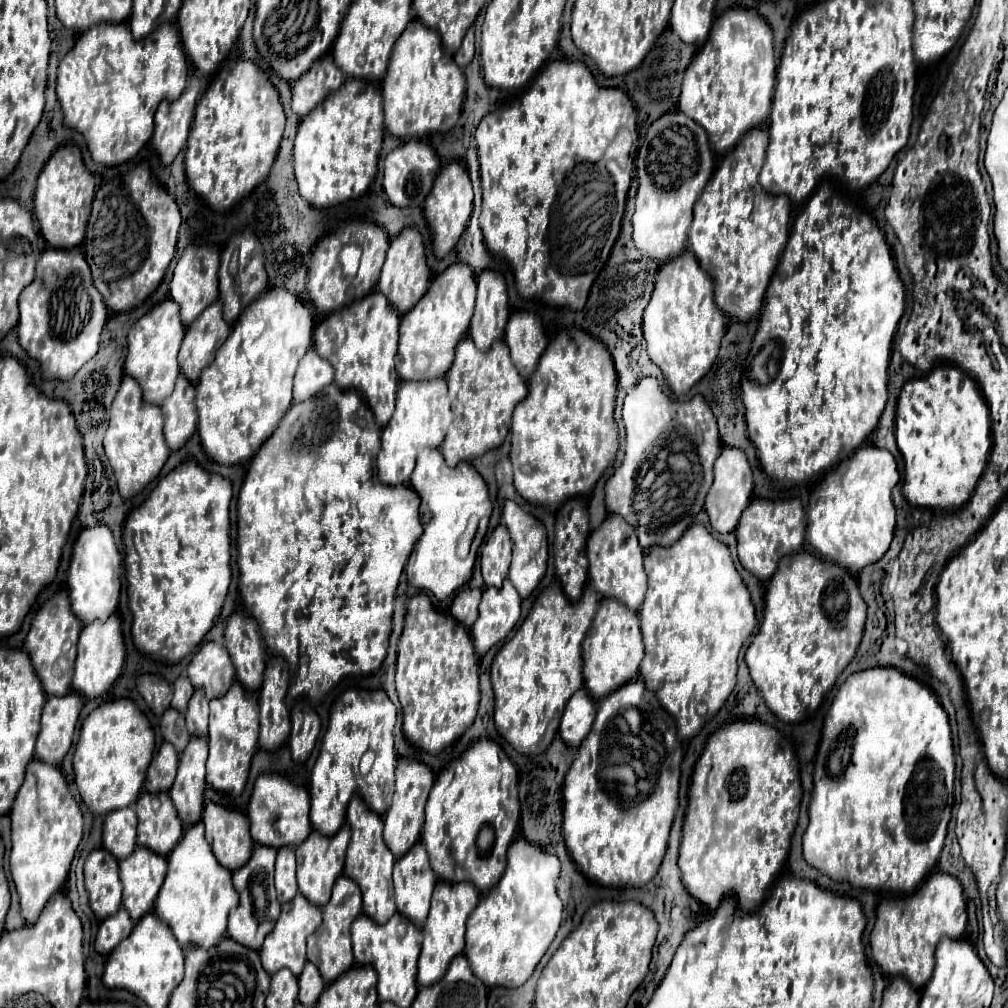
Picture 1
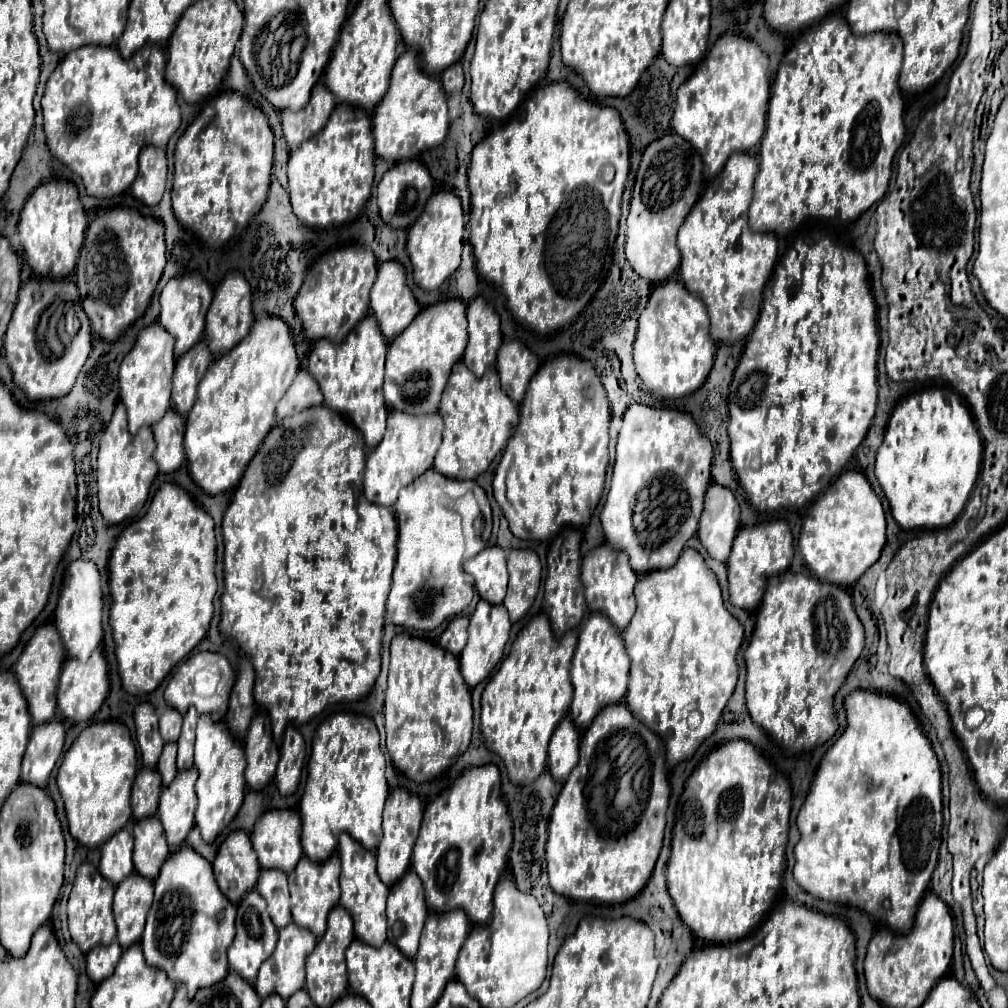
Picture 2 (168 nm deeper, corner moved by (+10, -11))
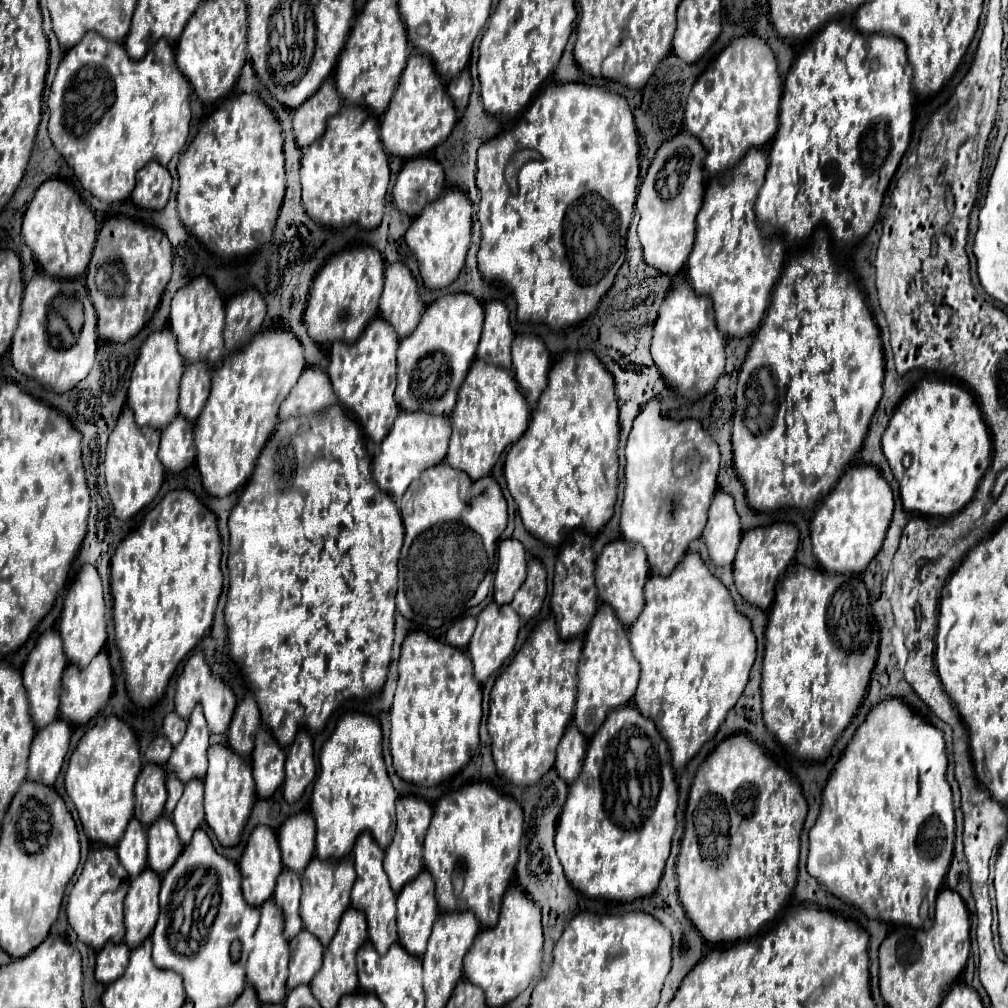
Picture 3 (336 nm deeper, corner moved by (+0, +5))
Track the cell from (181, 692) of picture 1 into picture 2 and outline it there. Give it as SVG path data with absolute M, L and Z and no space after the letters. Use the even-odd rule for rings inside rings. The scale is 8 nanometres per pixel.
M167 706L165 712L159 716L159 730L163 742L175 742L179 738L181 724L183 724L183 716L173 706Z

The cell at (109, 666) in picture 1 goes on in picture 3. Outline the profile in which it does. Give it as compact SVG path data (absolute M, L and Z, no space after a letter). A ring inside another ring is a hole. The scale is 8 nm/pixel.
M99 652L99 656L95 656L95 660L91 660L91 664L83 670L79 670L77 666L69 664L63 672L63 684L61 684L61 706L59 706L59 718L67 720L73 726L83 726L87 724L109 700L113 690L113 676L111 676L111 666L109 666L109 658L105 652Z

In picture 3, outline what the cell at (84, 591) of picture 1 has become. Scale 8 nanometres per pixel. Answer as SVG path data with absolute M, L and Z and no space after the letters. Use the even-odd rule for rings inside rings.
M83 566L75 582L69 586L65 594L63 612L59 618L59 634L63 640L63 650L69 664L77 668L85 668L105 646L107 630L105 630L105 600L101 590L101 578L93 566Z

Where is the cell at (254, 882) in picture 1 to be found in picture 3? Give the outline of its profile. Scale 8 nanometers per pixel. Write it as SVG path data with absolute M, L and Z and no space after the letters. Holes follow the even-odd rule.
M269 900L261 906L261 924L251 940L251 954L247 960L247 984L255 988L259 1004L283 1004L287 988L287 964L289 964L289 942L283 936L283 916L279 906Z

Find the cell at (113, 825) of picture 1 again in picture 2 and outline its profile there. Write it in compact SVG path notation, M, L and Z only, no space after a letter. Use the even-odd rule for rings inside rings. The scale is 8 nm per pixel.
M121 828L101 846L99 872L113 884L119 884L125 876L133 872L131 854L133 854L133 836L127 828Z

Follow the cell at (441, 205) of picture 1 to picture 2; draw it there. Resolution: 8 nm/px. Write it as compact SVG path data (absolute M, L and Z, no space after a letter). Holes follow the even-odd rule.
M449 190L435 192L429 198L429 204L425 204L425 212L415 220L415 224L409 228L407 234L407 252L411 256L413 276L423 290L439 288L445 282L445 278L453 274L455 268L461 264L463 232L465 222L459 196Z

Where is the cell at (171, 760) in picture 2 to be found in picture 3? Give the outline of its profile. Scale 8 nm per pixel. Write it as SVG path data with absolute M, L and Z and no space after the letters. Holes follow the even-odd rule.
M171 774L167 778L167 794L169 794L169 798L167 798L167 804L165 804L165 814L167 814L167 818L171 818L171 812L175 810L175 804L179 802L179 798L183 794L183 784L177 780L175 774Z

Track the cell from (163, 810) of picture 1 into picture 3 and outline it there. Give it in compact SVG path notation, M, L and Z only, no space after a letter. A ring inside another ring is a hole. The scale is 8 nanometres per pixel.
M161 816L147 830L149 834L149 868L157 874L165 874L179 858L183 844L175 832L171 818Z

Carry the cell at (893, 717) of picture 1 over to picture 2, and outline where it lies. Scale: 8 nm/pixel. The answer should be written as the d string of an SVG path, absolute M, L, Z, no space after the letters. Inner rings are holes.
M857 688L845 698L843 708L847 728L821 758L805 804L797 816L801 840L793 850L795 880L815 898L849 902L871 916L881 916L893 930L909 932L917 904L927 892L939 856L943 824L939 760L931 740L905 700Z

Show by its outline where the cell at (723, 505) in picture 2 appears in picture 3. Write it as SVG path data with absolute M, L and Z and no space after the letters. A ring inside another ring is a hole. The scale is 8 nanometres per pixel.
M721 490L715 494L709 508L709 522L701 538L705 540L709 558L715 566L727 566L735 560L737 546L741 542L741 524L729 494Z

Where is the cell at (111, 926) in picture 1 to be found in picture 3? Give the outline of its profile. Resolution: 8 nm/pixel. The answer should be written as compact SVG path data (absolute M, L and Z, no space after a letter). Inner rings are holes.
M107 944L99 956L97 956L97 968L95 968L95 980L101 984L111 984L111 980L117 980L123 976L129 960L129 948L127 944Z

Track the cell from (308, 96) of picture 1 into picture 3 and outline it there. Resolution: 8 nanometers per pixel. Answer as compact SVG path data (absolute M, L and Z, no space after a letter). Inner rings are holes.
M325 80L323 86L297 110L293 110L293 132L299 148L307 148L327 128L327 120L341 110L341 96L335 90L333 80Z

